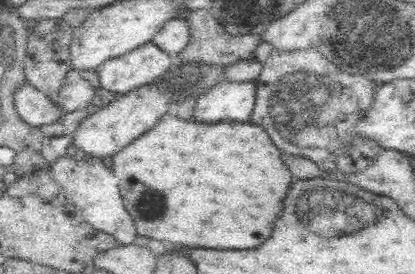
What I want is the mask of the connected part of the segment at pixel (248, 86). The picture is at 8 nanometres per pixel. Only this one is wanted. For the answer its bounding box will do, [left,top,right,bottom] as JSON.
[191,80,255,123]

